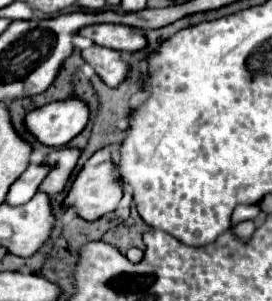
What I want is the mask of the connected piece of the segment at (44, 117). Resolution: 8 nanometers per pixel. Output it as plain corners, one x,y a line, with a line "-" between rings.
80,99
54,101
24,117
26,131
46,147
64,147
88,121
88,107

